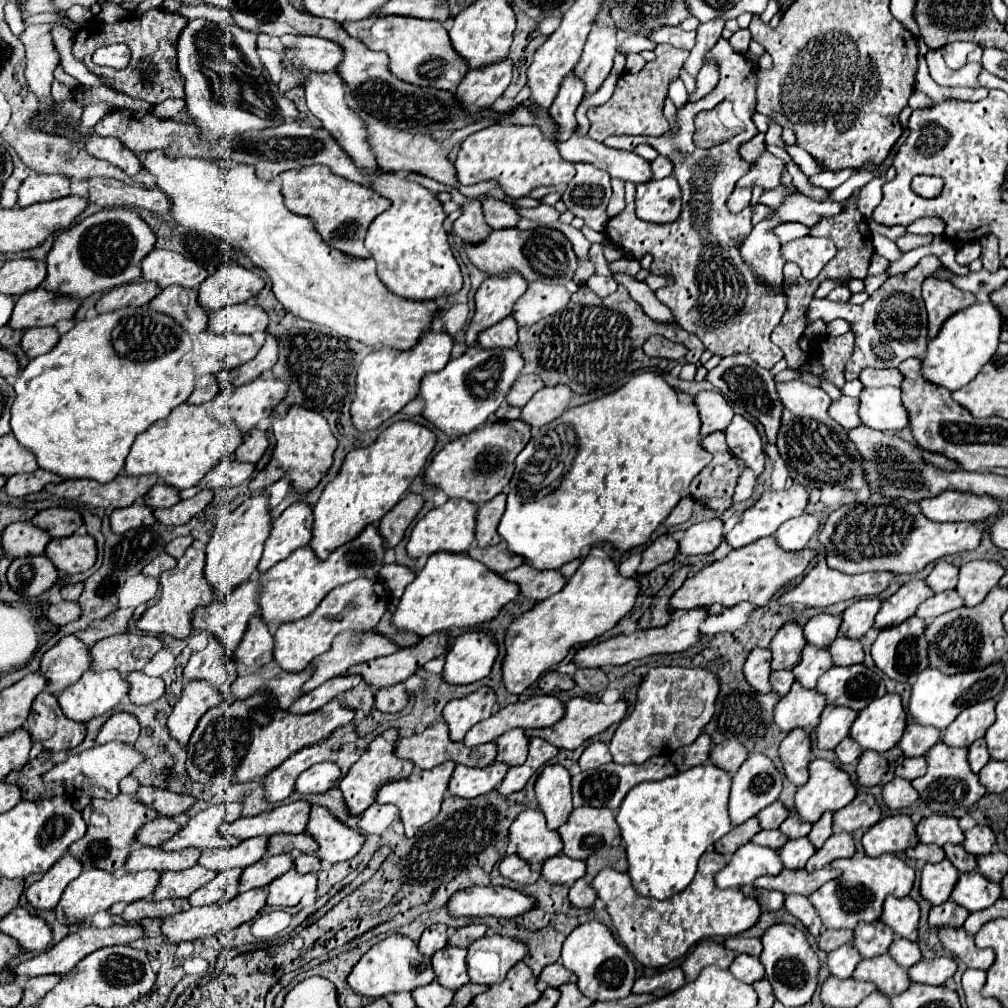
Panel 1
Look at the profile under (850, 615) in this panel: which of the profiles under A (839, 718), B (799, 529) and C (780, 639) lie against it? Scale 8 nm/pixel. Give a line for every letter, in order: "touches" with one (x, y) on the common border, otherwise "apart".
A: apart
B: apart
C: apart

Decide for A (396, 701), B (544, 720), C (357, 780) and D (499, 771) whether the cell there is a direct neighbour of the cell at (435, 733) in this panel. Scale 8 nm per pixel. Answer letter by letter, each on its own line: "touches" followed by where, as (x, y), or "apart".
A: apart
B: touches (477, 744)
C: touches (402, 758)
D: touches (474, 767)

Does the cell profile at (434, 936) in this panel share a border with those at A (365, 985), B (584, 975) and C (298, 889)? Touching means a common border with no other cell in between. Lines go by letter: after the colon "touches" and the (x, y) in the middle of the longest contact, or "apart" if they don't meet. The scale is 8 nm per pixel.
A: touches (420, 950)
B: apart
C: apart

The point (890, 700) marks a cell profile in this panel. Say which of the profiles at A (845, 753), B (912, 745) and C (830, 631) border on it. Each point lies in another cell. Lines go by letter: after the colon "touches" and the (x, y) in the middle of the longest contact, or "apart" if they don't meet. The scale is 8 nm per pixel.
A: touches (856, 742)
B: touches (902, 733)
C: apart

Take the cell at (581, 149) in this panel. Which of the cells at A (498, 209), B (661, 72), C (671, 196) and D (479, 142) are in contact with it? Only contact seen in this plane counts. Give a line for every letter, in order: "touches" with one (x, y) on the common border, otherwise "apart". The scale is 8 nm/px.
A: apart
B: touches (593, 138)
C: touches (645, 182)
D: touches (562, 156)

